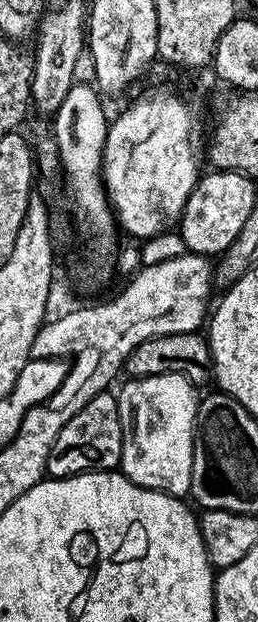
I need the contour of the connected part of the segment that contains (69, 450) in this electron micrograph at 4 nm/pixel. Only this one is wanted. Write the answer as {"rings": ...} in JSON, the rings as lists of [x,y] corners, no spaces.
{"rings":[[[112,391],[98,393],[62,427],[54,439],[48,452],[47,476],[55,479],[115,470],[120,465],[123,446],[124,428],[120,422],[117,394]]]}

